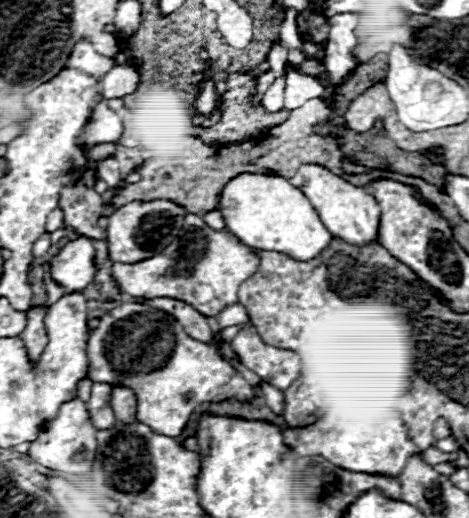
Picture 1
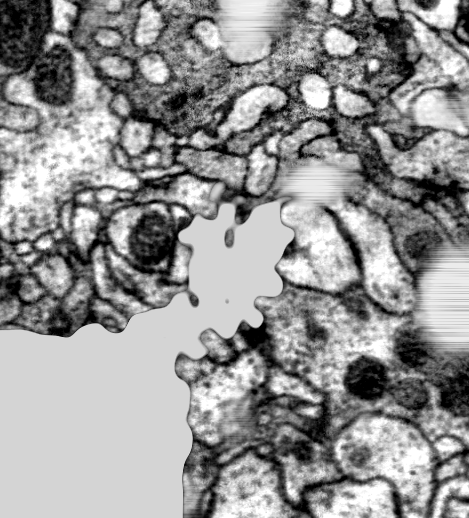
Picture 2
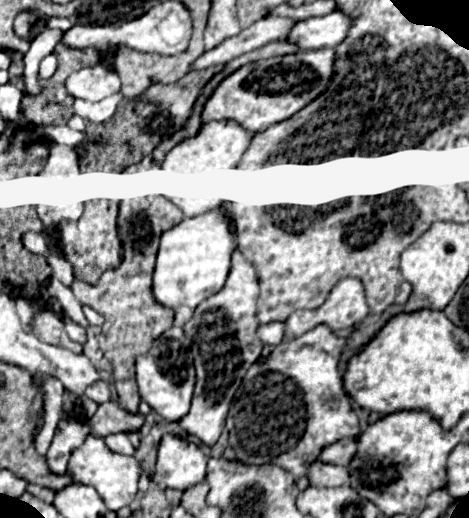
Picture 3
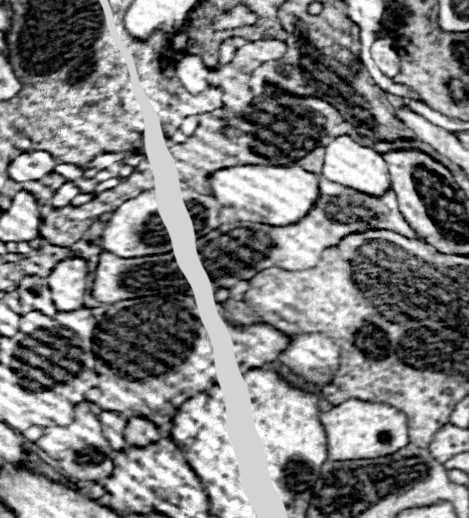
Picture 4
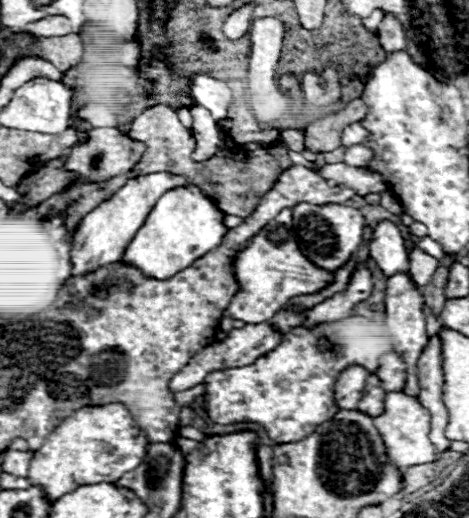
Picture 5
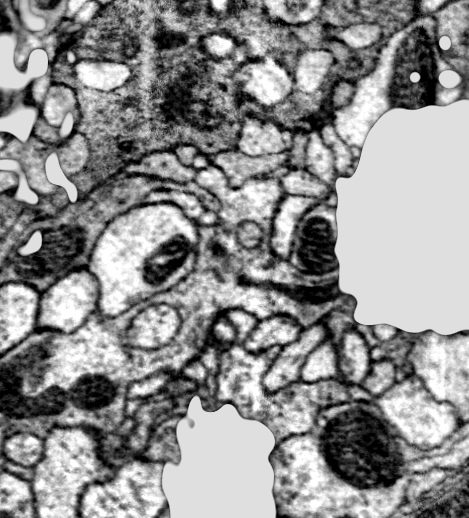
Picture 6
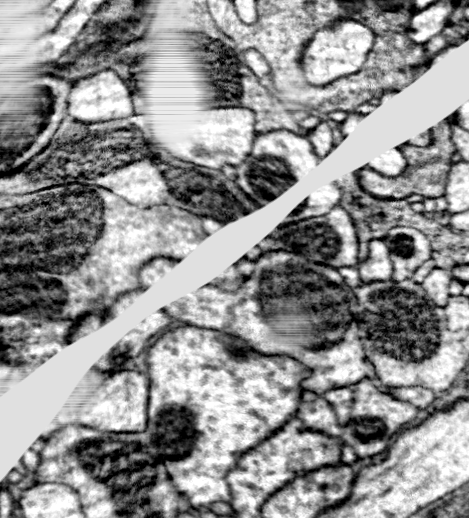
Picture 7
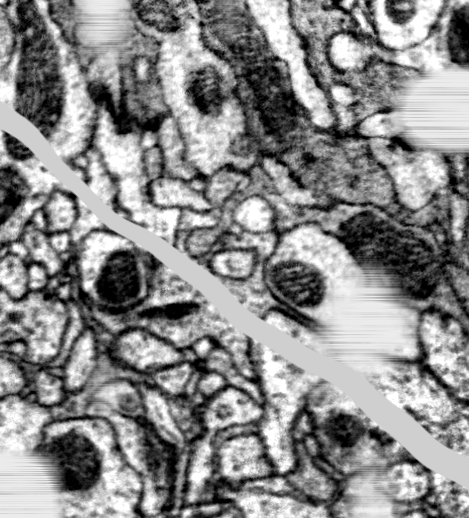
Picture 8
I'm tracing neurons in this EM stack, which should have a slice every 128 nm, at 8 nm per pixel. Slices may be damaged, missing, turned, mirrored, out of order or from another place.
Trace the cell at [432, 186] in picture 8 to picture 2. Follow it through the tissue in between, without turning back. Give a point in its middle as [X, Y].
[439, 154]

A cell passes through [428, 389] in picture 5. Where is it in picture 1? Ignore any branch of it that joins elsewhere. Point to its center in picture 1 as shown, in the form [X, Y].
[33, 337]

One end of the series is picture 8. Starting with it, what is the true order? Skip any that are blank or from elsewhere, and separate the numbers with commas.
8, 6, 2, 5, 1, 3, 4, 7

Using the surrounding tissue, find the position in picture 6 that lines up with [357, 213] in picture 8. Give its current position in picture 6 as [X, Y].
[97, 209]

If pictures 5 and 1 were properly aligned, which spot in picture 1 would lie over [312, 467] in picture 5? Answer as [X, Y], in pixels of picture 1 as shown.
[156, 467]

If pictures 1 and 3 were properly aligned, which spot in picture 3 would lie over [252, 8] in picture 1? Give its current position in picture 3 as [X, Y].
[12, 150]

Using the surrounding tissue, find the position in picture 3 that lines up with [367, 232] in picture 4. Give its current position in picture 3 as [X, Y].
[251, 164]

